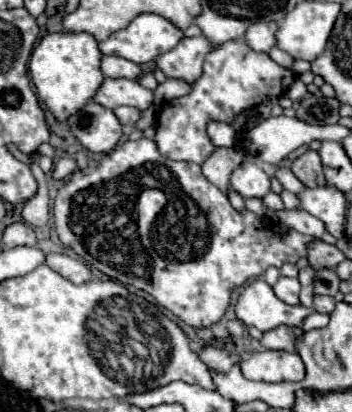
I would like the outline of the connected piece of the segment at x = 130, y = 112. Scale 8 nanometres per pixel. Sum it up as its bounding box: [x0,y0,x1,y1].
[113,107,141,125]

